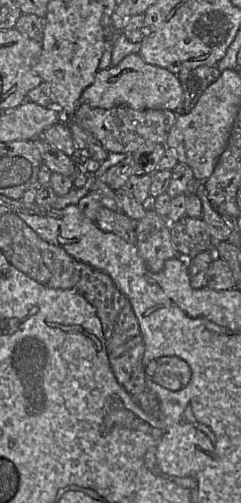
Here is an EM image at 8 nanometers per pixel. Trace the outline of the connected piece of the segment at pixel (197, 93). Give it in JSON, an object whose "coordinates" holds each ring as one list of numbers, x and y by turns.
{"coordinates":[[215,65,183,70,176,75,183,89,181,113,190,112,203,92,219,78,220,74,221,71]]}

